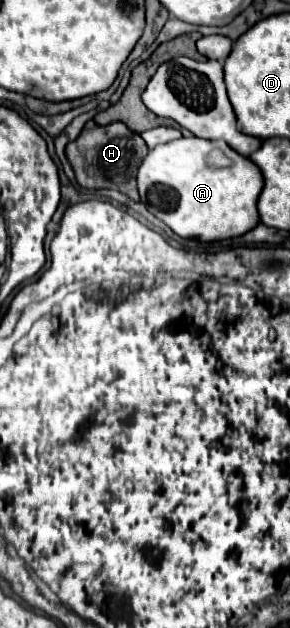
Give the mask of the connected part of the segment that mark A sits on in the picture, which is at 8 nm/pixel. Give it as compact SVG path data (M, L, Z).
M181 137L147 153L137 171L137 189L141 203L179 237L221 241L239 237L259 223L257 197L263 175L225 141Z

